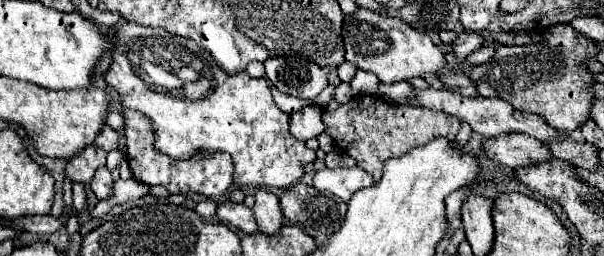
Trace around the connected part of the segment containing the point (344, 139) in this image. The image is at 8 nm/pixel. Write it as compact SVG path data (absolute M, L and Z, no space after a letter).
M353 96L337 110L325 110L323 122L327 126L327 134L335 140L335 146L341 152L353 156L357 160L357 166L369 172L375 182L381 180L383 164L389 158L403 156L437 136L453 140L459 132L459 120L453 116L445 116L445 112L433 112L419 106L395 106L383 102L377 96Z

